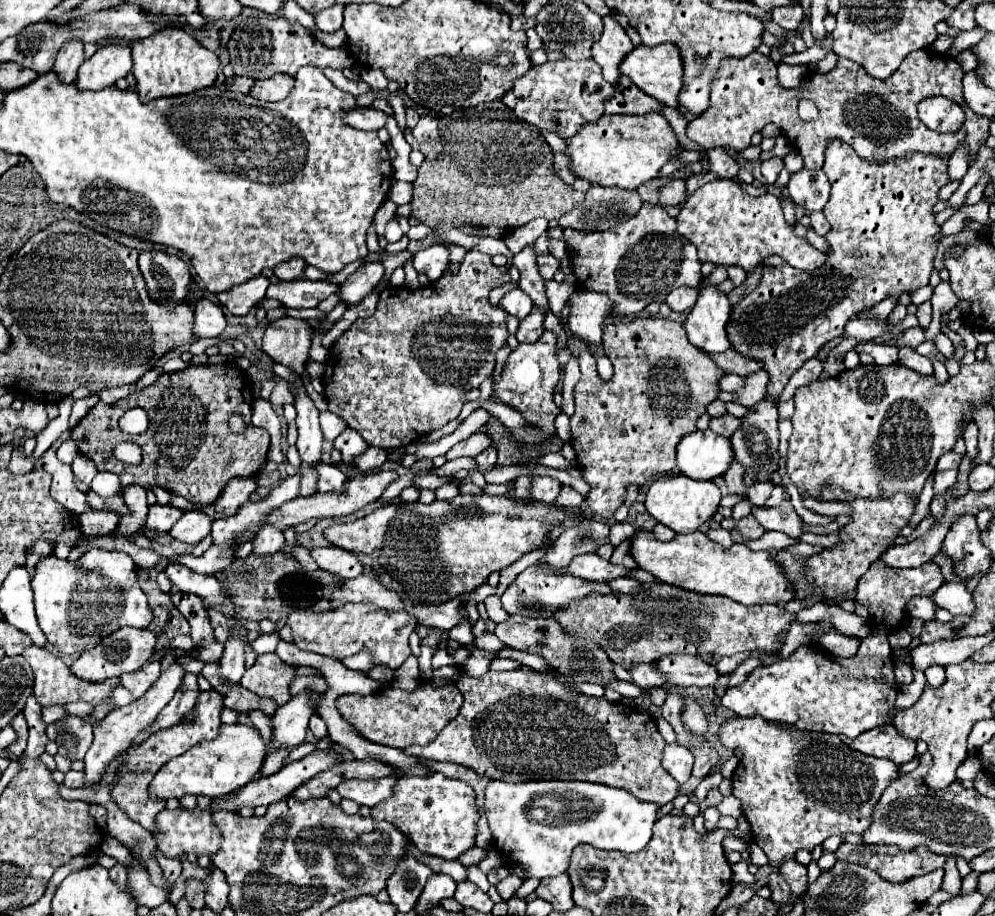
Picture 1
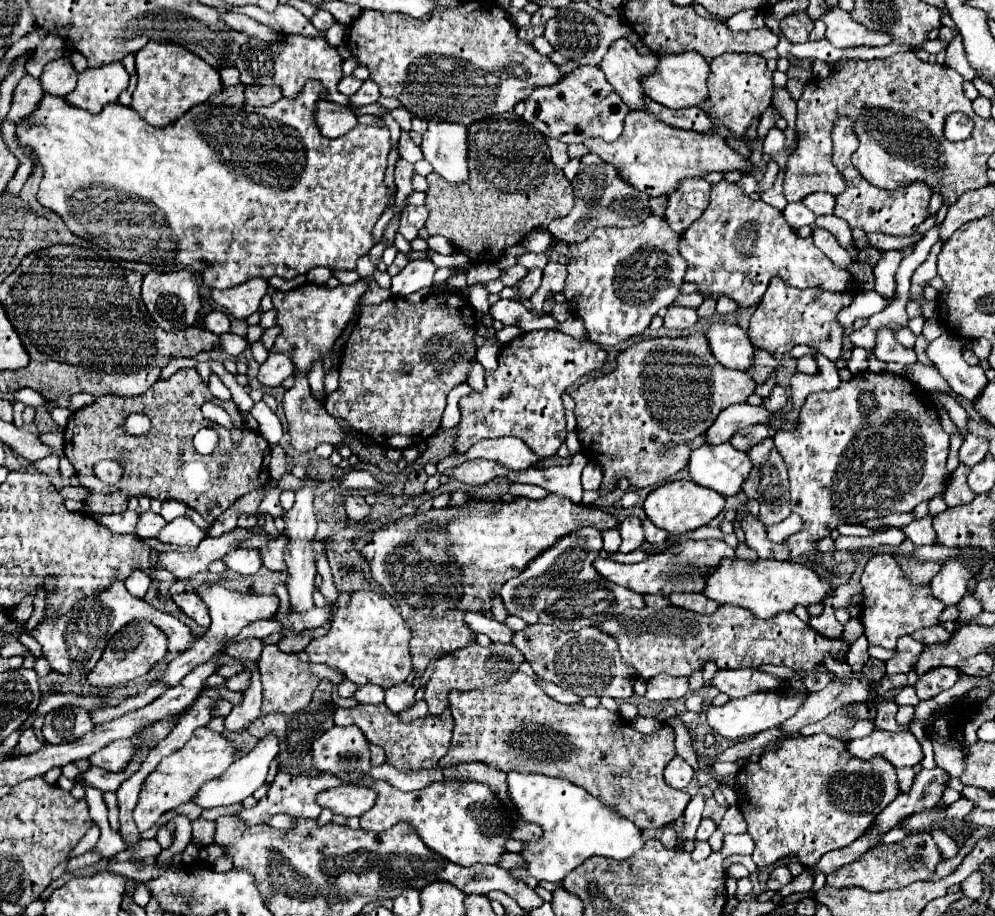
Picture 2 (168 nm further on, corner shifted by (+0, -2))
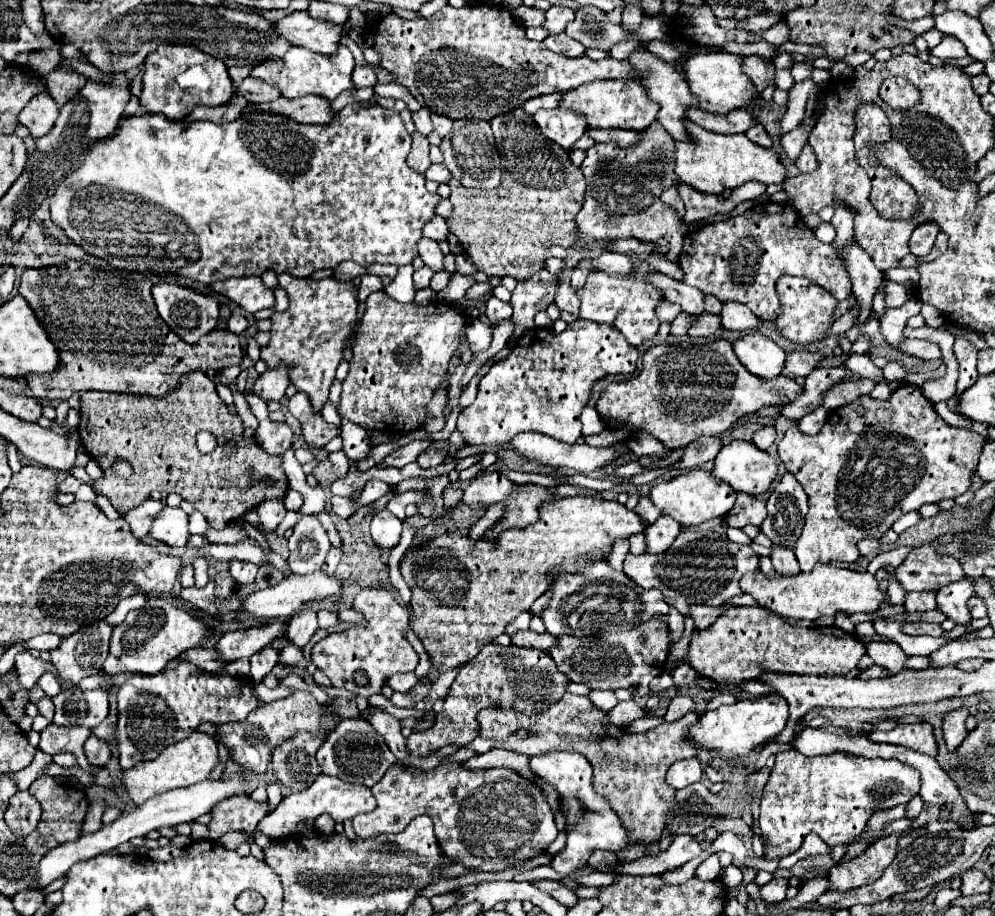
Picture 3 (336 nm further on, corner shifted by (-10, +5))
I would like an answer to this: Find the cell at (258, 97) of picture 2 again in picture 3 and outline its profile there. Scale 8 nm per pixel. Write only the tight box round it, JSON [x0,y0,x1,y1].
[236,77,280,103]

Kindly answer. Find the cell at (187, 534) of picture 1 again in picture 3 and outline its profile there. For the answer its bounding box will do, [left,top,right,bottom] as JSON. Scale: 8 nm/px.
[148,507,188,547]

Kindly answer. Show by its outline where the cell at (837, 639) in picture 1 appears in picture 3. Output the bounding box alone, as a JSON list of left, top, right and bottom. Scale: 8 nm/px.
[866,643,906,675]

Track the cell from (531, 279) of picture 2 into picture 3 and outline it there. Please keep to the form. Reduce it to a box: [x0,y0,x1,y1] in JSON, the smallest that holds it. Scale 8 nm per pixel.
[512,281,556,339]

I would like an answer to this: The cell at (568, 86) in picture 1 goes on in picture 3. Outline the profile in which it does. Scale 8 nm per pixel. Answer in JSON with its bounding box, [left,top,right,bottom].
[560,81,660,131]

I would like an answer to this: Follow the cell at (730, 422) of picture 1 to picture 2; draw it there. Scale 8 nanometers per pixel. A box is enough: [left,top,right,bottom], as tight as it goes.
[730,424,768,452]

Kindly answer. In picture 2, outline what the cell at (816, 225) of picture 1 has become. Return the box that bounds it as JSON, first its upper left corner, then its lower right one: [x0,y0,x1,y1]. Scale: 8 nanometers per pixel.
[812,228,852,268]

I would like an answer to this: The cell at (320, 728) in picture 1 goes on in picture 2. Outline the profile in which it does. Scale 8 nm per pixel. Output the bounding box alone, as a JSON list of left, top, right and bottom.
[312,726,370,780]

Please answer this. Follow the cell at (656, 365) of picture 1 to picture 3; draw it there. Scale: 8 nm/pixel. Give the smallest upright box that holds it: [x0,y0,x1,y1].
[596,339,802,449]

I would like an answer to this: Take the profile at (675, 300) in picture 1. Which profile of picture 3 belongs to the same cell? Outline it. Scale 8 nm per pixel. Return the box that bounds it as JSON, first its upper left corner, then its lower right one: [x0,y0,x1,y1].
[670,313,690,335]

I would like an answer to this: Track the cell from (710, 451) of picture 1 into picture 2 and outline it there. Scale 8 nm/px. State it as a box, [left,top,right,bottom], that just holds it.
[688,442,750,496]

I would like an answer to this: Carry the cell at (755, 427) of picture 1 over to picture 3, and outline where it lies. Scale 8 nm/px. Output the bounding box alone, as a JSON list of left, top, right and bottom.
[760,473,806,549]

